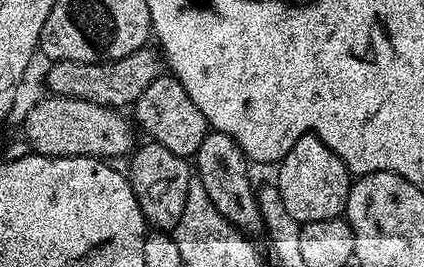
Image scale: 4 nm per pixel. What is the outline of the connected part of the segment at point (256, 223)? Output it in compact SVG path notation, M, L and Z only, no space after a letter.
M212 130L198 144L198 152L194 155L194 174L206 188L206 196L222 212L222 216L237 230L248 236L256 236L262 230L262 211L256 202L257 187L252 187L252 178L248 175L250 163L242 148L230 136Z

